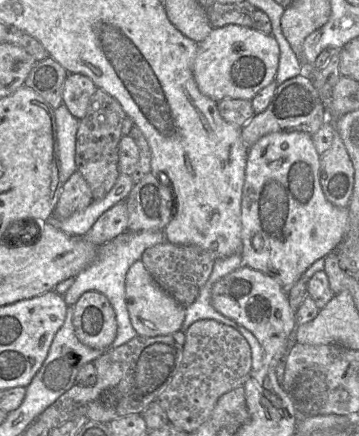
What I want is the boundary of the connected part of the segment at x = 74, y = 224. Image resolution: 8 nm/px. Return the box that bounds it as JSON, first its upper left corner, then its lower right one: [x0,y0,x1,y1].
[49,174,130,237]

